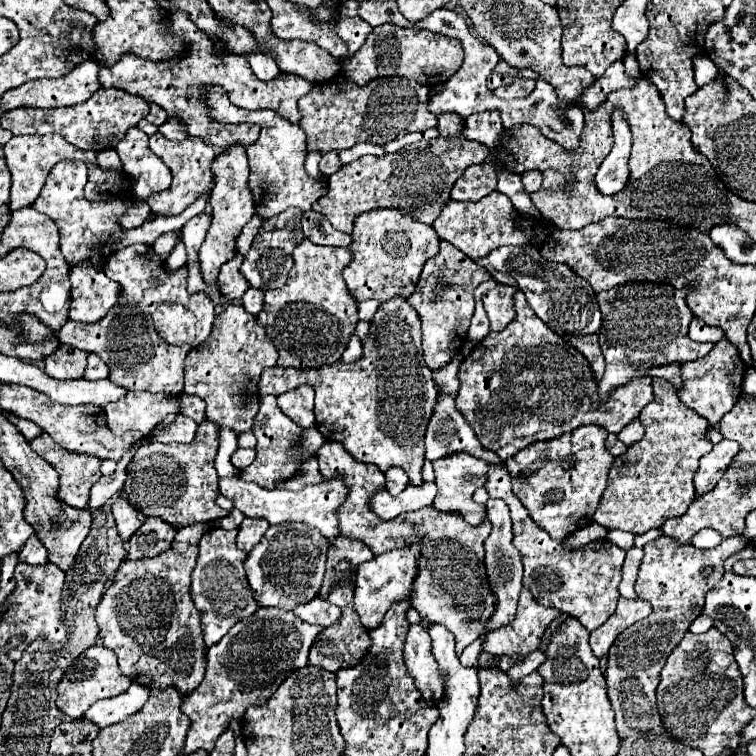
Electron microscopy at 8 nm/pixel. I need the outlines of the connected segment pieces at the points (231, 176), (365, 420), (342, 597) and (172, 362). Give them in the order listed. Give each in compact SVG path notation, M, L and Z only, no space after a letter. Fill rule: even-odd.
M237 146L231 148L229 152L217 156L213 160L213 174L215 174L215 188L209 196L209 204L213 208L213 222L207 232L207 238L201 246L199 260L201 260L201 272L207 284L213 284L217 280L221 264L231 260L235 256L235 238L241 232L241 228L253 218L255 206L253 206L253 194L249 190L249 164L247 164L247 154L245 148Z
M393 298L379 306L359 362L345 364L339 360L319 370L273 366L263 370L259 394L279 396L281 388L287 390L301 384L309 384L315 390L317 430L325 440L341 442L357 462L371 462L383 472L399 466L407 472L411 484L423 482L423 438L437 402L437 390L421 352L421 320L407 300Z
M353 584L333 586L331 594L327 596L327 600L337 604L337 606L341 606L343 614L333 626L323 628L321 634L315 638L315 642L311 646L311 652L309 652L309 664L325 668L329 672L337 672L339 668L355 666L363 658L363 654L369 650L371 640L369 640L369 630L359 622L359 616L357 616L355 606L353 606Z
M127 246L123 250L117 250L111 254L105 274L119 282L123 288L123 296L119 302L109 310L109 314L99 320L97 324L79 324L67 320L67 324L57 332L57 338L63 344L75 346L85 352L97 352L107 366L111 368L109 378L113 378L115 384L129 388L129 390L147 390L147 392L163 392L163 394L181 394L183 392L183 368L185 368L185 356L187 352L205 342L209 338L211 326L215 322L215 304L211 298L201 294L189 294L187 290L187 266L181 266L175 272L165 270L165 262L157 258L153 248L149 246L145 252L139 254L133 246ZM159 304L179 304L191 310L195 316L195 338L191 342L183 342L181 346L165 342L159 332L153 326L153 312Z

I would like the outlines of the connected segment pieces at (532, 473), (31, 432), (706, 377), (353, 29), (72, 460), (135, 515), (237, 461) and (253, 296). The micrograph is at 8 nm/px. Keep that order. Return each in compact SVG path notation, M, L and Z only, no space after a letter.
M583 426L559 438L529 444L527 448L523 448L521 452L517 452L505 462L513 480L513 494L527 508L533 522L537 522L537 526L547 530L551 538L563 540L567 534L583 526L589 526L593 522L597 502L601 502L601 494L607 484L609 466L613 464L613 456L605 448L605 438L607 438L607 430L599 426Z
M7 414L7 418L17 426L17 430L31 442L37 434L41 434L41 428L35 424L35 422L29 422L29 420L25 420L25 418L17 418L17 416L13 416L13 414Z
M723 338L715 344L715 348L707 356L681 364L683 386L677 390L677 394L681 396L681 402L687 408L693 408L711 424L717 424L741 396L743 376L745 376L745 362L741 362L737 348L727 338Z
M347 16L339 18L337 34L345 42L345 46L347 46L347 54L343 58L339 58L339 64L349 60L349 56L353 56L365 44L365 38L367 38L367 34L371 30L373 28L363 18L359 18L359 16L355 16L355 18L347 18Z
M47 432L37 436L31 442L31 448L59 472L61 486L57 490L57 498L73 508L87 508L91 486L101 478L101 460L67 452Z
M123 496L115 498L115 502L113 502L113 516L115 516L115 522L117 522L119 536L123 540L129 540L133 536L133 532L139 530L139 526L147 520L147 516L141 514L137 508L133 508L127 502L127 498L123 498Z
M237 448L235 452L233 452L233 456L231 456L231 464L237 468L237 470L243 470L243 468L247 468L251 462L253 462L253 458L255 458L255 450L243 450L243 448Z
M249 288L249 290L243 294L241 302L243 302L243 308L245 308L249 314L257 316L257 314L261 312L261 306L263 306L263 292Z

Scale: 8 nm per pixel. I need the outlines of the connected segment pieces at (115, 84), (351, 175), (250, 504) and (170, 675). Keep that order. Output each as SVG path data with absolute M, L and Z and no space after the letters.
M183 10L169 14L169 30L173 34L181 34L185 42L189 42L189 50L185 50L185 58L177 58L177 62L149 62L143 58L137 58L133 54L123 54L113 66L99 66L99 82L103 88L121 88L129 94L137 94L145 98L147 102L157 102L161 108L167 110L169 116L179 118L187 126L187 134L193 138L201 138L203 142L211 146L231 146L241 144L249 146L257 140L260 126L257 124L221 124L209 116L207 106L207 88L221 86L227 90L229 100L233 106L247 108L247 110L263 110L269 108L289 120L291 124L297 124L301 114L297 108L297 100L305 96L313 84L301 76L295 74L279 74L277 78L263 82L259 80L253 70L249 68L247 56L237 56L227 50L213 50L213 42L209 36L193 26L193 20Z
M441 114L437 128L439 138L435 140L421 140L395 154L363 156L343 166L339 172L329 176L327 194L313 204L313 210L321 212L345 234L351 234L353 222L361 212L373 208L397 208L403 214L419 218L423 224L433 224L443 206L449 202L449 192L455 180L471 164L481 164L489 152L485 144L461 136L465 120L457 118L457 114Z
M233 476L233 478L221 478L219 490L227 494L227 498L235 504L235 508L249 518L267 518L270 525L305 522L309 526L319 528L319 532L329 540L339 536L339 522L335 512L345 502L345 494L347 494L347 486L341 480L307 486L301 492L285 492L285 490L265 490L253 482L245 482L239 476Z
M207 524L183 526L169 550L155 558L123 560L113 584L95 608L99 640L119 658L121 672L147 688L173 686L181 694L195 690L205 674L205 642L201 614L191 598L191 572L197 544Z

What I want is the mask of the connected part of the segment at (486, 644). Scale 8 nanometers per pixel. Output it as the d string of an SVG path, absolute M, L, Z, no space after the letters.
M521 590L519 606L515 618L497 630L491 630L483 640L483 652L489 654L505 654L505 656L519 656L525 658L529 652L539 648L541 634L545 626L557 616L559 612L553 608L545 608L535 602L529 590Z

